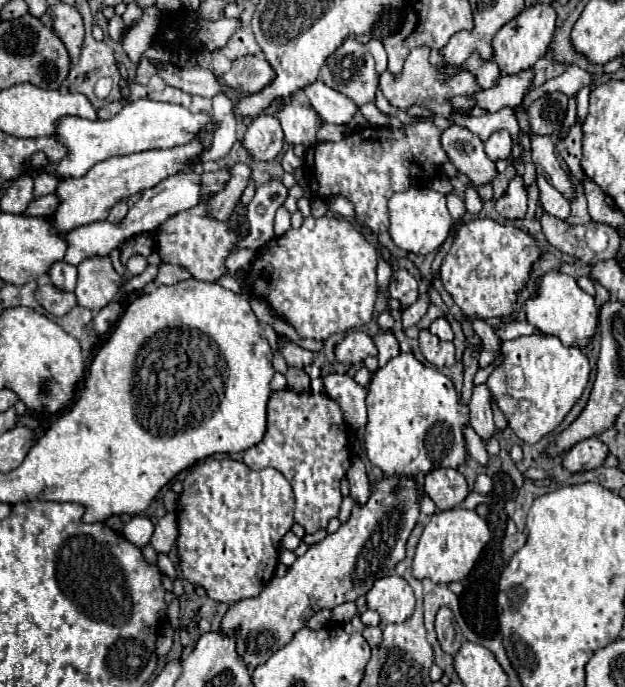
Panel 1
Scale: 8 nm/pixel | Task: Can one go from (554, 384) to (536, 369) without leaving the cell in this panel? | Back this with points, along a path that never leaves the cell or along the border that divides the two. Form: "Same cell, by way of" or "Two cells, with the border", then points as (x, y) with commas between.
Same cell, by way of (546, 377)

